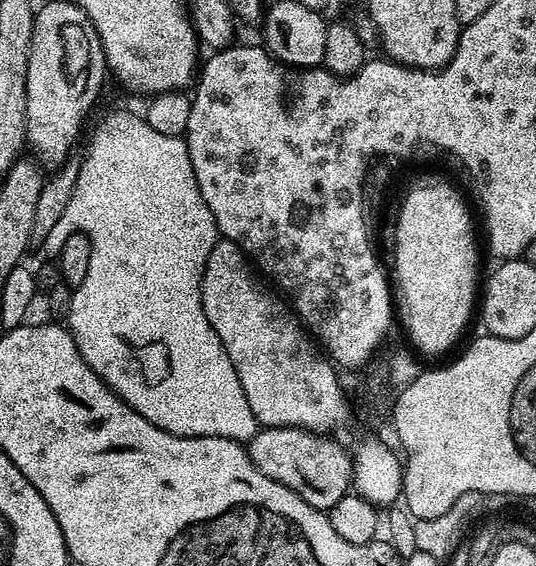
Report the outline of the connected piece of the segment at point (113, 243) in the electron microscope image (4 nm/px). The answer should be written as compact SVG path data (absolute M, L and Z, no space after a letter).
M109 113L97 125L93 138L89 141L89 150L85 157L80 158L81 170L79 179L75 179L75 191L71 195L71 203L67 203L67 211L59 218L59 223L51 227L51 235L43 243L43 249L49 255L56 255L63 243L71 239L73 233L88 233L91 243L91 263L87 267L87 275L83 283L72 290L70 311L67 316L67 329L73 338L74 345L79 347L82 361L87 363L91 371L99 379L103 379L106 390L112 393L116 400L127 403L129 409L134 409L146 425L159 427L161 432L170 433L179 439L216 439L218 441L240 441L248 443L257 434L258 424L251 407L247 404L247 395L243 395L243 383L239 383L239 375L235 375L235 367L231 367L231 359L227 359L227 351L215 335L215 327L207 323L207 315L203 311L201 284L203 271L207 267L207 255L211 255L211 247L219 240L215 215L211 215L211 207L203 195L199 195L199 183L195 183L195 171L191 167L191 155L185 146L184 136L172 137L155 131L148 125L146 118L133 113Z

